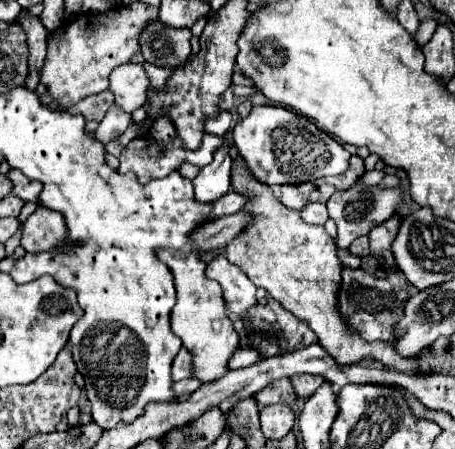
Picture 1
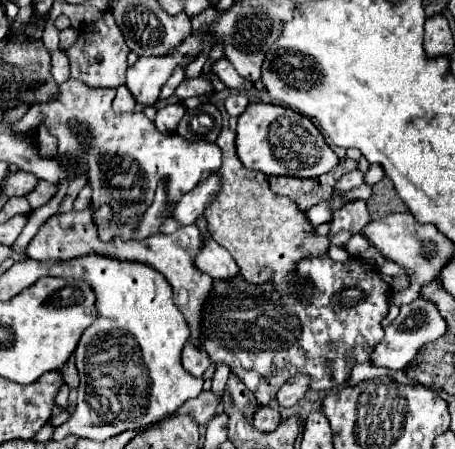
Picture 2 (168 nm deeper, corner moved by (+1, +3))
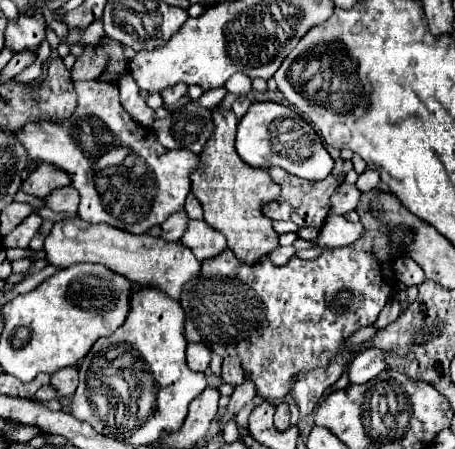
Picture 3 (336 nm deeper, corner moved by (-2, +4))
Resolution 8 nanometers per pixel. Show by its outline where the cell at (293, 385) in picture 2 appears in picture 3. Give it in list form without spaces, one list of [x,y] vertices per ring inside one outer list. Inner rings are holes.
[[[281,402],[281,404],[277,406],[277,412],[275,412],[275,426],[277,426],[277,430],[289,428],[289,406],[287,406],[287,402]]]

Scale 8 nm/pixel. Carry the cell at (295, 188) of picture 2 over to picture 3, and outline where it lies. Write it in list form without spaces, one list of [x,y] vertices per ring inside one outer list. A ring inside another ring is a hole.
[[[333,171],[325,180],[319,180],[319,182],[311,182],[311,180],[297,178],[293,174],[285,174],[283,180],[279,182],[281,184],[281,198],[273,204],[267,204],[263,212],[273,220],[293,220],[299,226],[321,228],[329,214],[329,198],[335,192],[335,188],[339,186],[339,182],[343,183],[343,180],[333,176]]]

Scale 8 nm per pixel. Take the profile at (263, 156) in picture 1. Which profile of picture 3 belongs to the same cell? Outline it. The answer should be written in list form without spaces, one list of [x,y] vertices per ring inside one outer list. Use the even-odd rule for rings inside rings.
[[[257,102],[249,106],[247,114],[239,120],[235,146],[237,154],[253,168],[279,166],[305,180],[321,180],[329,176],[335,164],[313,126],[291,108],[275,102]]]

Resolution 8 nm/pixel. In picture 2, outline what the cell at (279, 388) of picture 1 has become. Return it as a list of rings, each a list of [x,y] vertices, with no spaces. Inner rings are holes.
[[[310,257],[310,259],[300,259],[298,265],[294,267],[294,273],[298,273],[298,275],[296,275],[298,281],[310,281],[312,287],[314,287],[312,299],[306,301],[306,305],[304,305],[304,301],[302,301],[298,295],[294,295],[294,289],[290,289],[288,293],[264,291],[260,285],[246,283],[246,279],[244,279],[242,275],[236,275],[236,277],[226,279],[226,281],[214,279],[212,291],[210,291],[210,295],[208,295],[208,299],[206,299],[204,307],[202,307],[202,323],[200,323],[200,327],[202,327],[202,341],[200,341],[200,347],[210,355],[212,363],[216,363],[216,365],[218,365],[218,363],[226,363],[234,373],[238,373],[240,379],[246,383],[246,387],[254,393],[258,405],[268,405],[268,403],[272,403],[272,401],[276,399],[278,389],[280,389],[290,377],[294,377],[294,375],[308,375],[308,377],[310,377],[310,389],[314,389],[314,391],[324,391],[324,389],[330,391],[330,389],[336,389],[336,387],[344,385],[344,383],[348,381],[348,377],[350,377],[352,367],[358,365],[358,363],[370,361],[370,349],[374,349],[374,345],[378,345],[378,343],[382,341],[382,337],[384,337],[384,329],[382,329],[380,323],[382,323],[382,319],[388,315],[388,307],[390,307],[390,305],[388,305],[390,287],[388,287],[386,281],[382,281],[382,277],[380,277],[380,273],[378,273],[376,269],[370,269],[370,263],[368,263],[368,261],[352,257],[352,259],[344,261],[344,263],[340,263],[340,261],[332,261],[330,257]]]

